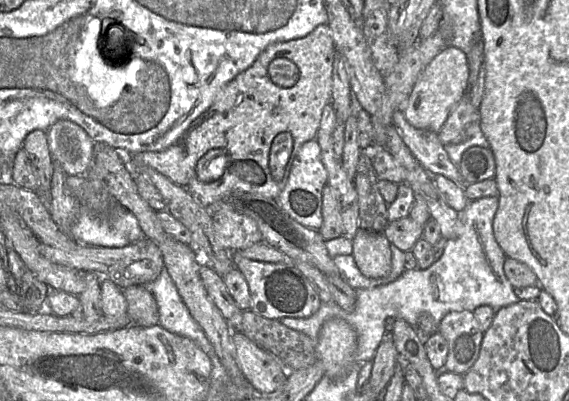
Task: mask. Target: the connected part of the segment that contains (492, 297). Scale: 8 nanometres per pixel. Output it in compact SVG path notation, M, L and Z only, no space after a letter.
M497 196L483 197L472 200L460 213L459 235L447 239L441 257L426 269L405 269L394 281L374 288L357 289L356 302L352 310L344 310L335 302L322 302L318 310L309 317L286 317L280 321L285 326L303 332L315 342L323 323L331 318L345 320L356 332L357 347L353 355L356 363L372 361L374 354L387 333L386 319L392 317L403 319L417 329L418 320L422 313L429 313L437 324L449 312L474 311L476 308L488 305L494 310L517 303L520 299L514 293L514 287L508 281L504 273L506 255L495 240L493 234L493 219L498 208Z

